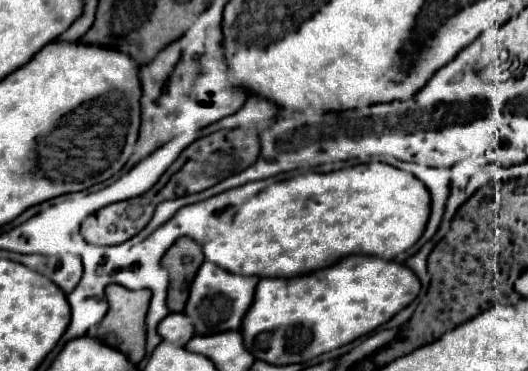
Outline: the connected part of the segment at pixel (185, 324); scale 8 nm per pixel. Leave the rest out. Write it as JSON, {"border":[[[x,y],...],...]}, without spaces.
{"border":[[[170,313],[158,325],[158,335],[162,335],[162,339],[166,341],[172,341],[174,345],[186,345],[194,335],[194,327],[184,313]]]}

